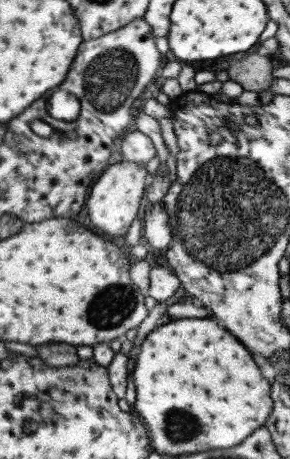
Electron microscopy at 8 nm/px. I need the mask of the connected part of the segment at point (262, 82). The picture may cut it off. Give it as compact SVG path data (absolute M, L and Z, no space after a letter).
M264 53L264 56L250 54L244 60L234 60L226 68L226 74L228 74L228 81L235 82L243 90L258 92L268 90L268 86L274 79L270 74L271 70L268 54Z

